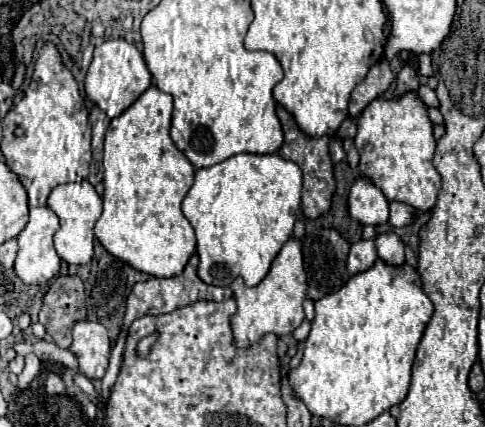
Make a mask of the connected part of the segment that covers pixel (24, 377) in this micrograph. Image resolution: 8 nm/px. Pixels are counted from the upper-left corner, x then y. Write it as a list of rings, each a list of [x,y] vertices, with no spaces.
[[[34,353],[26,355],[24,361],[26,361],[26,367],[23,369],[22,373],[18,375],[18,388],[20,390],[27,389],[28,385],[30,385],[30,381],[32,381],[41,370],[41,361]]]

